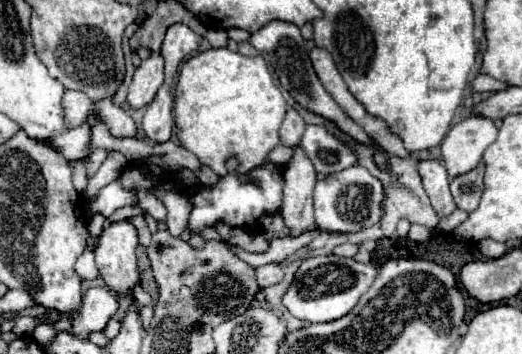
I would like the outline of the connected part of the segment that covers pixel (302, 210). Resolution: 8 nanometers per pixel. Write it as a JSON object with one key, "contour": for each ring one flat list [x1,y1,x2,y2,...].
{"contour":[[294,146,294,154,284,170,284,202,282,202,282,218,290,228,290,234,298,236,308,228,314,228,314,208,312,208,312,192,316,186,316,170,306,158,302,146]]}

